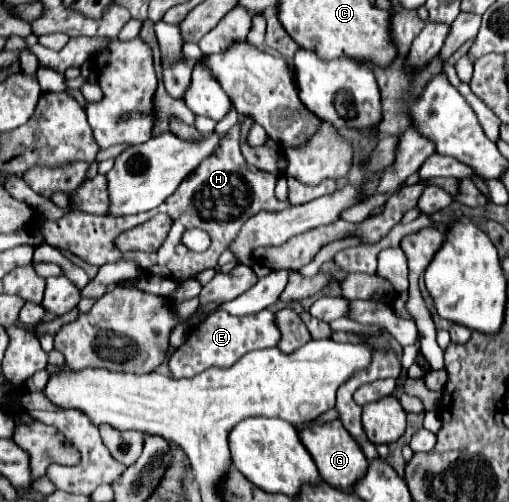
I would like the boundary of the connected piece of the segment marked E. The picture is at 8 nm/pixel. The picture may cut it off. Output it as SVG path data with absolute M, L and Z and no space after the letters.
M264 309L254 315L234 317L226 311L216 311L214 315L208 315L204 321L200 321L188 335L182 347L178 347L170 355L170 371L176 379L180 377L194 377L210 367L232 367L244 353L254 349L266 349L274 347L280 341L280 331L274 323L274 313Z

